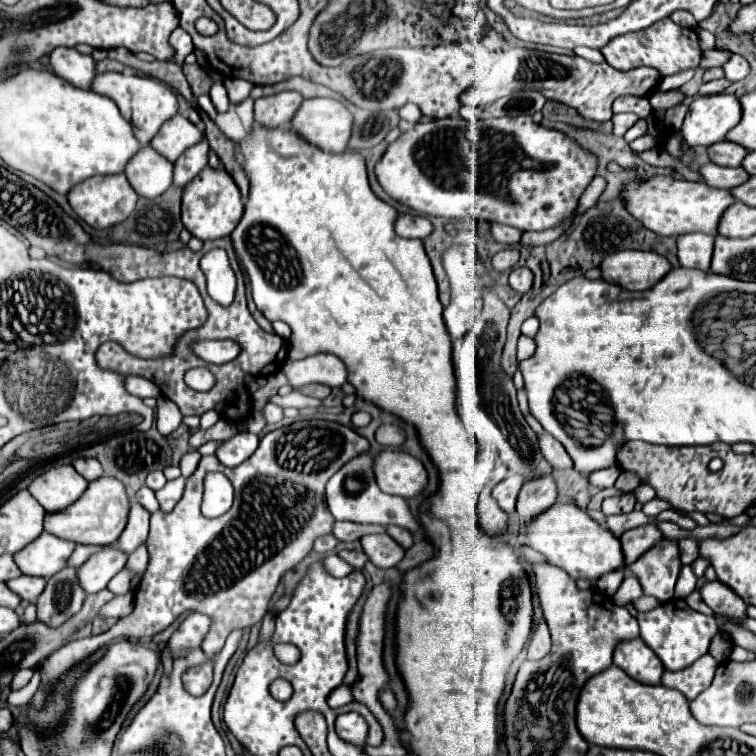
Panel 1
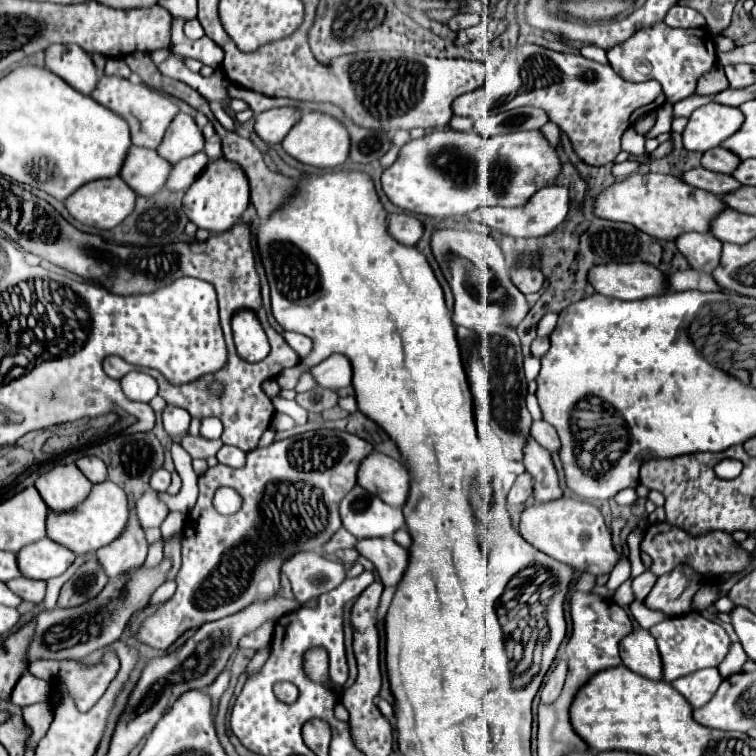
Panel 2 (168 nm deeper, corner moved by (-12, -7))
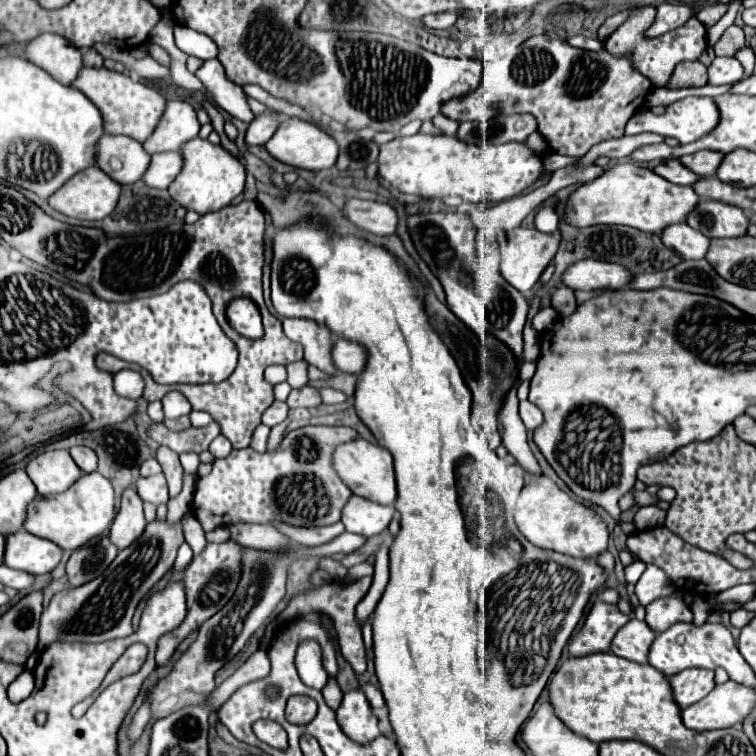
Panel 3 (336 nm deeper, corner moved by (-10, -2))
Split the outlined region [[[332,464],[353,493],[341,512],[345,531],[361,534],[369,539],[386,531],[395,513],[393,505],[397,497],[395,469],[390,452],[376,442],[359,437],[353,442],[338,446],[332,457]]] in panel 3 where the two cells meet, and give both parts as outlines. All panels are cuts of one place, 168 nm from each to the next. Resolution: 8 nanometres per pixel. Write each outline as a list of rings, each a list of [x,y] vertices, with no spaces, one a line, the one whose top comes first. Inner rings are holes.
[[[359,437],[353,442],[338,446],[332,457],[332,464],[353,494],[380,505],[394,505],[397,497],[395,469],[392,455],[386,448]]]
[[[353,494],[342,508],[341,521],[345,531],[370,539],[388,529],[394,513],[393,505],[380,505]]]

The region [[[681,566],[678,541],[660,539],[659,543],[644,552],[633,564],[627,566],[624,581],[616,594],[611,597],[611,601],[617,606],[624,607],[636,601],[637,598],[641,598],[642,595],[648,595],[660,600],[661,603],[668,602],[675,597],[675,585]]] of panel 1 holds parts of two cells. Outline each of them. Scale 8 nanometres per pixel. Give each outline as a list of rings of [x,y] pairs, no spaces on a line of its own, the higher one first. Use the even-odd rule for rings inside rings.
[[[663,538],[626,570],[640,581],[644,595],[653,596],[664,603],[675,597],[681,566],[678,541]]]
[[[626,571],[624,581],[616,594],[611,597],[611,601],[617,604],[617,606],[624,607],[630,604],[630,602],[636,601],[637,598],[641,598],[642,595],[644,595],[644,591],[640,581],[637,580],[634,574]]]

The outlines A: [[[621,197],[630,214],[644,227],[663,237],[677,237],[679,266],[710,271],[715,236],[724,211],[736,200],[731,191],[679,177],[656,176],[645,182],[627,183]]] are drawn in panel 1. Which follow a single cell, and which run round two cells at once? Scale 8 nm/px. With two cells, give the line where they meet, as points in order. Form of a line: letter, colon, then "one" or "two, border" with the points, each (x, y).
A: two, border (677, 237), (682, 233), (693, 231), (708, 233), (714, 237)

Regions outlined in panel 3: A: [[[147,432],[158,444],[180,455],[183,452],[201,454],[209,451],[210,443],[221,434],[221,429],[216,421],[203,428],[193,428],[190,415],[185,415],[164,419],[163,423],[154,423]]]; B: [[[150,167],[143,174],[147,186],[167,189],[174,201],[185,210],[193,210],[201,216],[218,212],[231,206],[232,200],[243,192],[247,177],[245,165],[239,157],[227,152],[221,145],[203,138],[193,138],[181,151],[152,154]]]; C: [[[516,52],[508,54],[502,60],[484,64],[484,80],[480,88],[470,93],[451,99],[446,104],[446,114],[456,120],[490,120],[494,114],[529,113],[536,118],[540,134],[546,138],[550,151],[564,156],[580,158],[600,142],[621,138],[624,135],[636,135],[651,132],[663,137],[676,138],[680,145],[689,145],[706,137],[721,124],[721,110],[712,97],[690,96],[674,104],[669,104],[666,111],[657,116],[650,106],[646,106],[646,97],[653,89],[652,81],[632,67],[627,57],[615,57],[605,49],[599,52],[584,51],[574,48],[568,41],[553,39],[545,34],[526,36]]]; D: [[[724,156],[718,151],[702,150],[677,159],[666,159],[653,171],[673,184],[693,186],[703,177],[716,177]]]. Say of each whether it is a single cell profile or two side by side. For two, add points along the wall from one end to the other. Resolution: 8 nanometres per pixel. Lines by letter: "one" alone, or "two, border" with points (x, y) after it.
A: two, border (162, 423), (169, 429), (176, 431), (191, 427)
B: two, border (181, 150), (183, 165), (167, 189)
C: two, border (645, 106), (625, 124), (625, 134)
D: two, border (679, 158), (691, 171), (703, 176)

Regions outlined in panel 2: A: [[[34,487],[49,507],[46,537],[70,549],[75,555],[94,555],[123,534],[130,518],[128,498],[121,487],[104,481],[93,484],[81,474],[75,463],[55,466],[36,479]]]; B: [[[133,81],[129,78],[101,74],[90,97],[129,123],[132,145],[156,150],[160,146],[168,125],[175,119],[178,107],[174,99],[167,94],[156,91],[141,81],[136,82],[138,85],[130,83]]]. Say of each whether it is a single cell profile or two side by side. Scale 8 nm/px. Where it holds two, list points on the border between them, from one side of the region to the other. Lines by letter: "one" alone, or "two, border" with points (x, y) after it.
A: two, border (93, 484), (89, 493), (76, 506), (64, 511), (49, 510)
B: one

